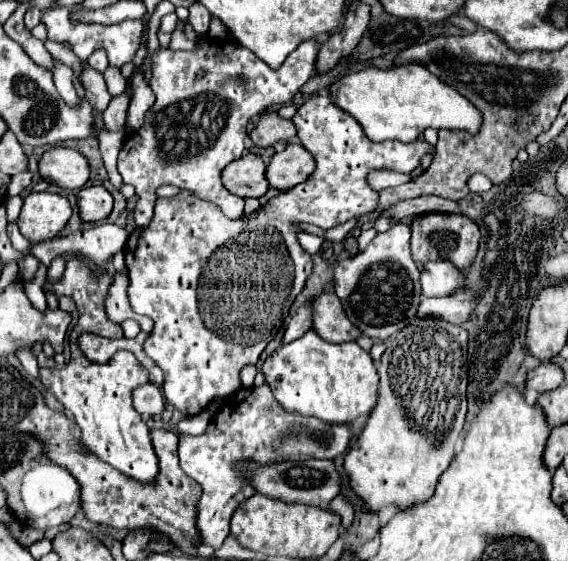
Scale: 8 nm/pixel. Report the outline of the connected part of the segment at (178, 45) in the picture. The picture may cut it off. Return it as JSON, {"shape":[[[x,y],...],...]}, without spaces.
{"shape":[[[183,22],[177,24],[175,32],[173,32],[173,38],[171,38],[171,50],[195,50],[195,42],[187,40],[185,34],[183,34]]]}

